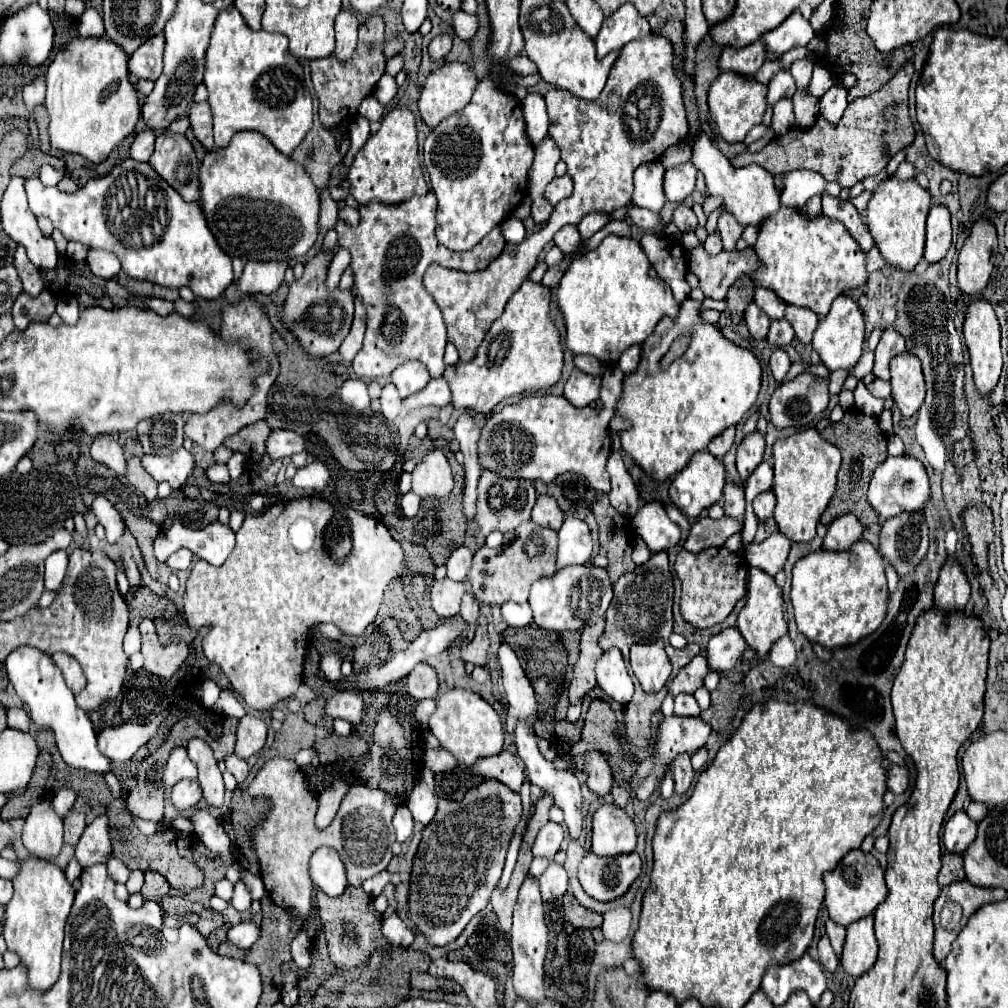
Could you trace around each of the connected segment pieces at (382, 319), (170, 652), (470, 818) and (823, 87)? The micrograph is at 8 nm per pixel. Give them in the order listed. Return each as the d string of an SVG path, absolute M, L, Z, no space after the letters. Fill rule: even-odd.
M429 192L423 198L413 196L407 200L407 204L399 204L399 208L383 208L381 204L371 204L371 208L361 208L361 220L357 226L347 226L345 222L337 222L335 230L339 234L337 246L347 248L351 254L351 270L353 270L353 296L359 298L367 310L367 332L365 332L365 344L361 348L361 354L355 356L351 368L357 378L386 377L403 364L403 360L421 360L427 362L427 369L431 378L440 378L443 375L446 364L443 360L447 334L445 324L441 318L441 312L437 304L433 304L431 296L423 288L423 274L425 268L431 262L437 262L441 266L449 268L467 268L467 272L485 270L505 248L505 238L501 232L501 226L491 232L491 236L485 236L471 252L451 252L435 238L435 216L437 216L437 198L433 192Z
M145 618L139 624L142 638L141 652L145 658L145 670L159 676L173 676L175 670L185 662L189 648L185 644L169 644L163 646L159 642L153 620Z
M481 782L479 786L471 788L461 802L439 798L437 814L431 820L431 824L425 826L421 844L413 860L407 896L409 924L421 936L425 936L425 940L431 946L445 946L453 942L465 930L469 920L489 904L489 896L501 880L507 846L519 818L521 818L521 798L517 792L513 792L501 782Z
M815 64L813 66L813 78L811 78L811 84L809 84L809 92L813 96L821 98L833 84L835 84L835 78L833 78L831 70L823 64Z

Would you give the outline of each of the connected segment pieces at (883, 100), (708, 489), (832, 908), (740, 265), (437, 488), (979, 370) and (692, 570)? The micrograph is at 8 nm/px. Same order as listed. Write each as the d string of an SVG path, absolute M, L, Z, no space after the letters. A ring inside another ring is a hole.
M905 64L891 82L887 82L879 92L857 98L849 102L839 126L827 122L825 118L817 118L811 128L791 128L783 138L773 138L761 152L751 154L745 150L731 164L747 166L759 164L771 174L783 174L789 170L815 170L823 174L827 180L839 182L841 188L851 188L859 180L867 176L879 174L887 162L903 148L907 148L915 140L915 130L907 110L907 92L913 76L913 64Z
M707 450L697 452L673 478L669 496L681 514L697 518L705 508L719 502L725 488L725 466Z
M851 850L835 870L823 876L825 882L825 906L829 918L839 926L849 926L855 920L867 918L875 912L875 908L885 900L887 886L883 880L883 868L873 854L865 854L861 850Z
M703 246L691 250L687 254L689 272L699 278L699 288L705 296L713 300L725 300L729 286L752 271L763 268L759 256L751 250L733 250L733 252L719 252L717 256L709 256Z
M443 448L431 450L411 472L411 492L421 498L447 498L453 492L455 478Z
M977 300L969 306L967 310L967 318L963 324L963 334L965 334L965 342L969 348L969 356L971 356L971 368L973 368L973 380L975 380L975 388L981 396L987 396L995 390L999 376L1001 376L1001 368L1003 368L1003 360L1001 360L1001 344L999 344L999 322L995 316L995 310L989 302Z
M725 546L709 547L697 556L681 550L675 564L677 576L681 580L681 616L695 628L711 628L723 622L737 600L745 596L747 584L747 562L736 553L727 552Z

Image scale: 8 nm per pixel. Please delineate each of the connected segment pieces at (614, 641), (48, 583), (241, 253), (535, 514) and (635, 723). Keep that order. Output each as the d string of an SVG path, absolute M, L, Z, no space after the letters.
M657 552L653 554L643 566L637 566L635 572L629 572L627 576L621 576L617 580L617 584L613 586L613 602L611 608L607 610L607 626L605 632L599 638L599 646L603 650L609 648L621 648L623 659L631 673L630 668L630 648L633 642L645 644L645 642L653 642L653 640L663 640L665 642L665 650L669 654L673 670L669 679L673 679L679 670L691 662L691 658L699 652L689 652L687 648L683 650L675 650L669 644L669 636L671 636L671 604L673 604L673 580L671 580L671 572L669 572L669 560L667 560L667 552Z
M57 550L47 558L45 562L45 588L47 590L57 590L61 586L67 572L67 562L69 562L69 556L65 550Z
M237 132L227 148L217 148L205 154L199 168L199 206L205 214L207 226L213 232L217 244L229 254L241 260L283 260L301 258L317 240L319 230L319 192L311 184L307 170L283 156L275 146L259 132Z
M539 496L535 506L533 506L531 520L535 524L539 524L539 526L559 530L561 524L563 524L563 512L555 504L555 498L551 498L551 496Z
M634 681L635 690L631 702L627 704L627 722L625 732L631 744L647 746L651 742L651 716L661 710L663 698L668 695L667 685L659 694L643 692L638 681Z

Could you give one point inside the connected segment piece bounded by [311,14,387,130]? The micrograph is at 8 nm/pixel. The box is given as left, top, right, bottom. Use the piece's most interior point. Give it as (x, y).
(340, 88)

